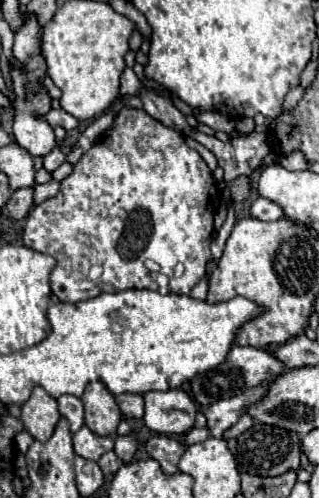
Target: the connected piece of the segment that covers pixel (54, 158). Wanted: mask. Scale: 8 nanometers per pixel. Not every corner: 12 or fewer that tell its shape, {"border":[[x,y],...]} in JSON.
{"border":[[60,147],[44,157],[44,169],[54,171],[66,161]]}

